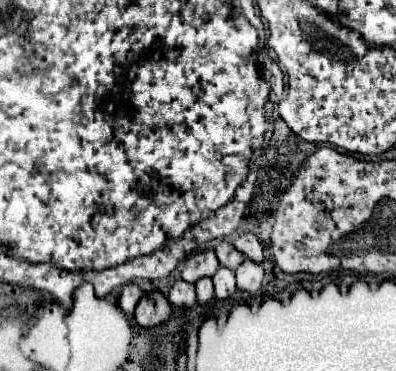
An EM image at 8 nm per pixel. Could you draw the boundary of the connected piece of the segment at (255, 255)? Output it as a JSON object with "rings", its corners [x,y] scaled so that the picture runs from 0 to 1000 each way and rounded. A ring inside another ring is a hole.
{"rings":[[[614,628],[588,650],[588,666],[598,677],[609,677],[624,698],[634,698],[639,709],[664,709],[664,666],[654,660],[649,639],[639,628]]]}

